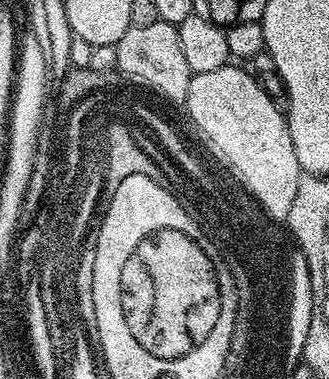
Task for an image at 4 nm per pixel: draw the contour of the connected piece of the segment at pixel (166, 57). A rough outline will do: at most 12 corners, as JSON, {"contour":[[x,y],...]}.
{"contour":[[173,23],[130,27],[116,70],[185,104],[190,70]]}

